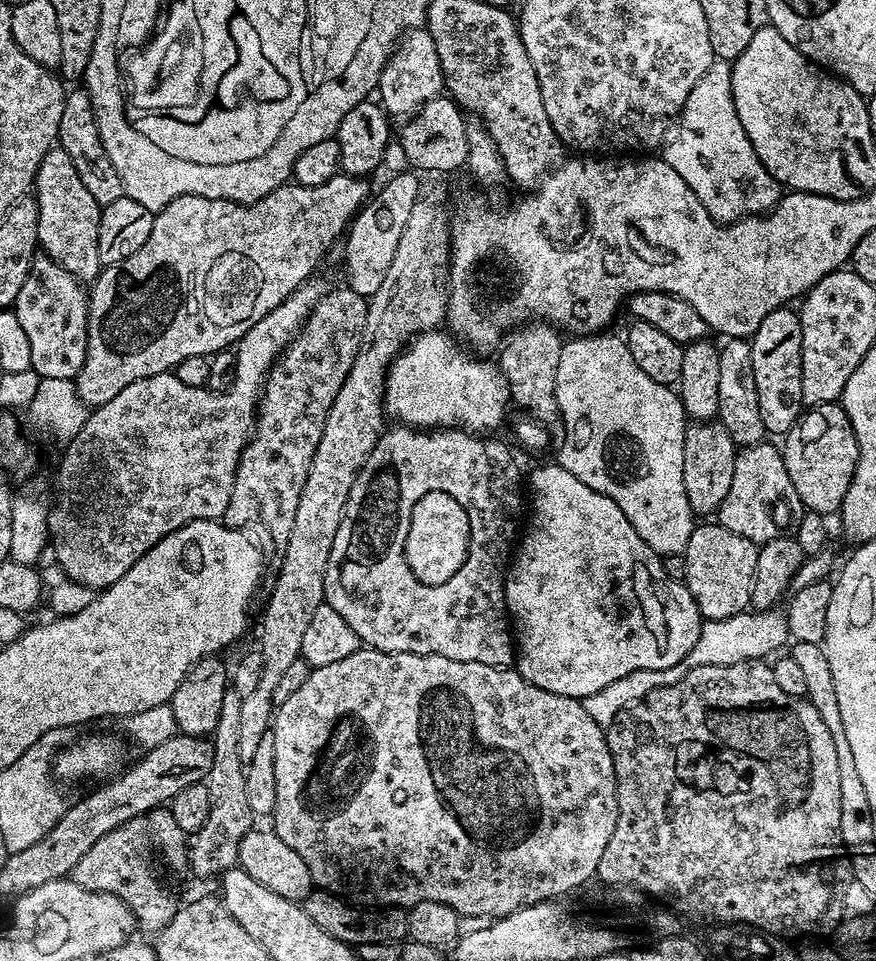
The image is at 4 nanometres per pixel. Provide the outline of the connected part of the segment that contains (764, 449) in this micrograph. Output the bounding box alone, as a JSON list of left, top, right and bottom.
[718,442,805,545]

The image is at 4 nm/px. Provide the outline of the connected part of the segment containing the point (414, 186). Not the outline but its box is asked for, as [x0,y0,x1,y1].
[344,170,421,298]

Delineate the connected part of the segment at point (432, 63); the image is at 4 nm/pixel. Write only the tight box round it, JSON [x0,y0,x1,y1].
[378,28,445,118]

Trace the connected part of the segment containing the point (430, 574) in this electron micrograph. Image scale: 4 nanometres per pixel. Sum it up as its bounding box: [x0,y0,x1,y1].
[404,491,469,586]

